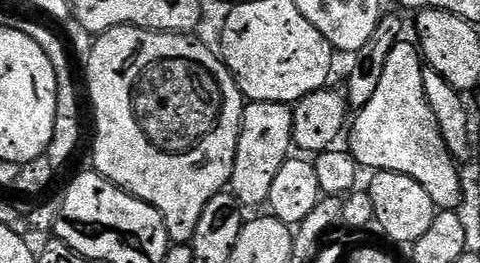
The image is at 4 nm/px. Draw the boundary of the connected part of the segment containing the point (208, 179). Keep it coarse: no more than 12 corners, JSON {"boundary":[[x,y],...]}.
{"boundary":[[113,27],[85,79],[98,175],[177,245],[230,186],[247,102],[220,54]]}

